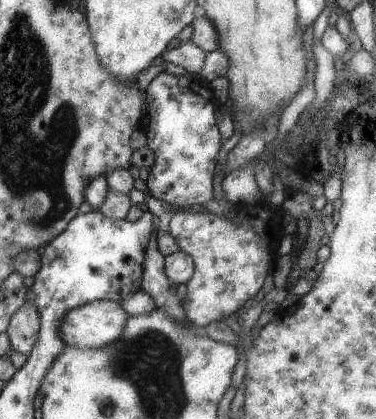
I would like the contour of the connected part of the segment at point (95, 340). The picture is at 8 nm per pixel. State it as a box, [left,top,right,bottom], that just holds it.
[58,299,128,350]

